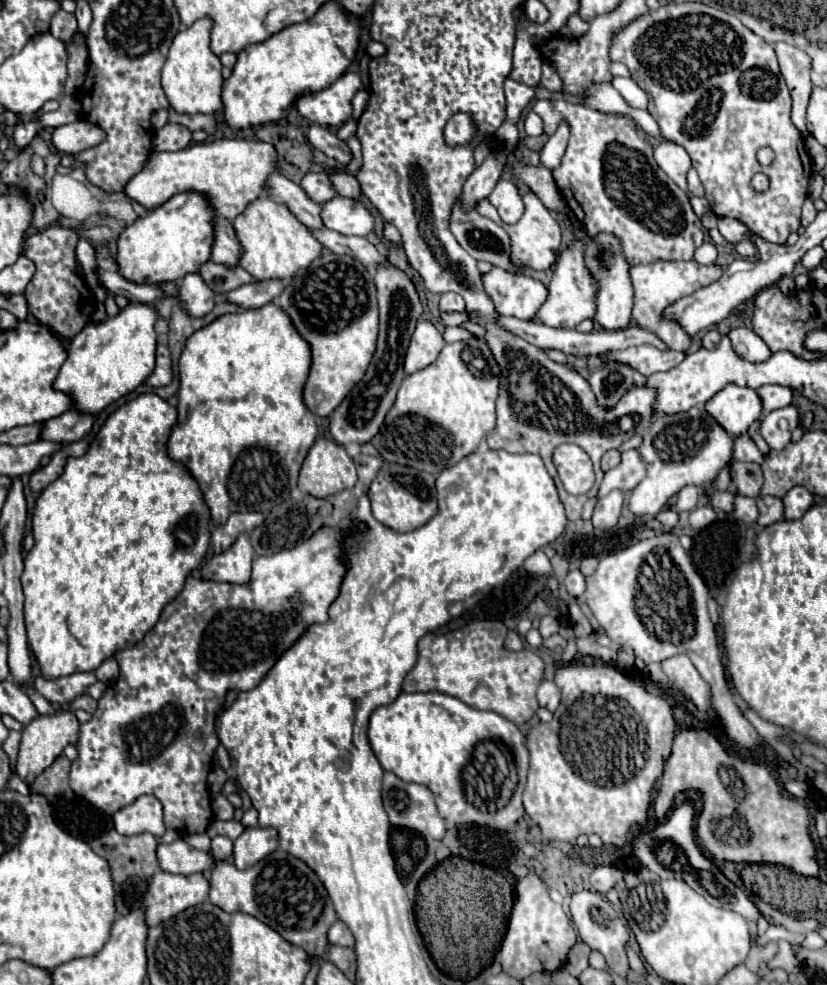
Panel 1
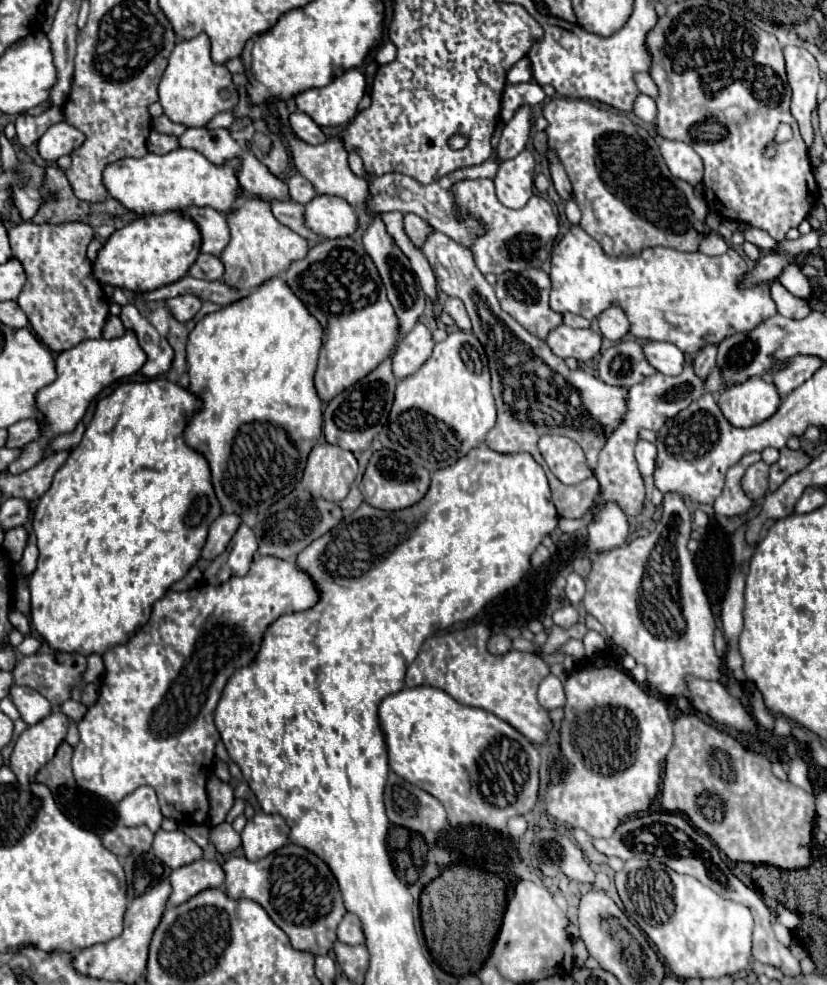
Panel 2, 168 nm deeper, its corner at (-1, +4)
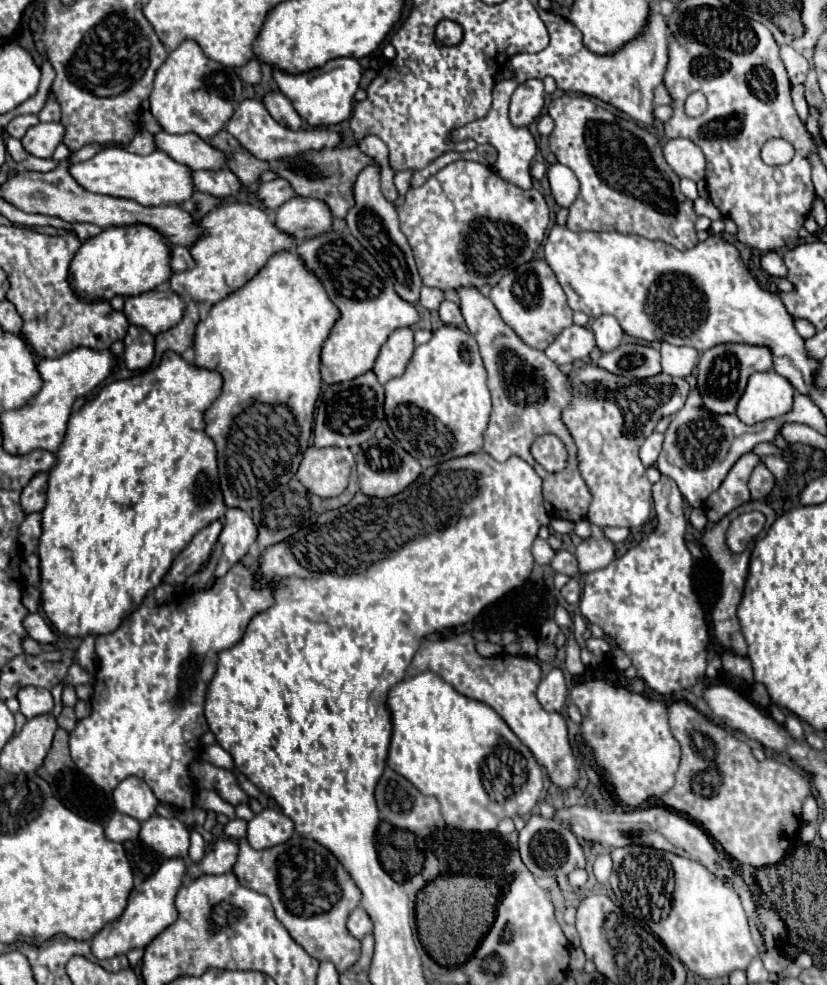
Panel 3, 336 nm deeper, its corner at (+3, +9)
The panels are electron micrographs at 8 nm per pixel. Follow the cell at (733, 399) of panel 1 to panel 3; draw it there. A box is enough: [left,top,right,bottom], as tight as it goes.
[736,370,794,424]

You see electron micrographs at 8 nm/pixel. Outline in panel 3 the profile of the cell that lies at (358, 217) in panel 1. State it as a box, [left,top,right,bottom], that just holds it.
[276,196,332,240]

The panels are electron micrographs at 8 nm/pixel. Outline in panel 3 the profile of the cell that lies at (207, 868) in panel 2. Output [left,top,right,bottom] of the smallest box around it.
[188,838,238,878]

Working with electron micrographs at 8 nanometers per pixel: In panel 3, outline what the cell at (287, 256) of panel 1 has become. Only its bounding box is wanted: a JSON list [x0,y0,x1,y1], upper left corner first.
[170,202,294,302]

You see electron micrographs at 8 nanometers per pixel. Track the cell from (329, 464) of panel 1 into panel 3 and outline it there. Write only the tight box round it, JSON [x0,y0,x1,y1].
[296,446,354,498]

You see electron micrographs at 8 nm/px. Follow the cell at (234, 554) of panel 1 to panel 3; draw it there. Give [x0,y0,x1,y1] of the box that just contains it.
[216,508,258,576]

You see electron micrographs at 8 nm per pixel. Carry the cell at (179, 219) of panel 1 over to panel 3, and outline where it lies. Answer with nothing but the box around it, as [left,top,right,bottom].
[69,224,172,302]

